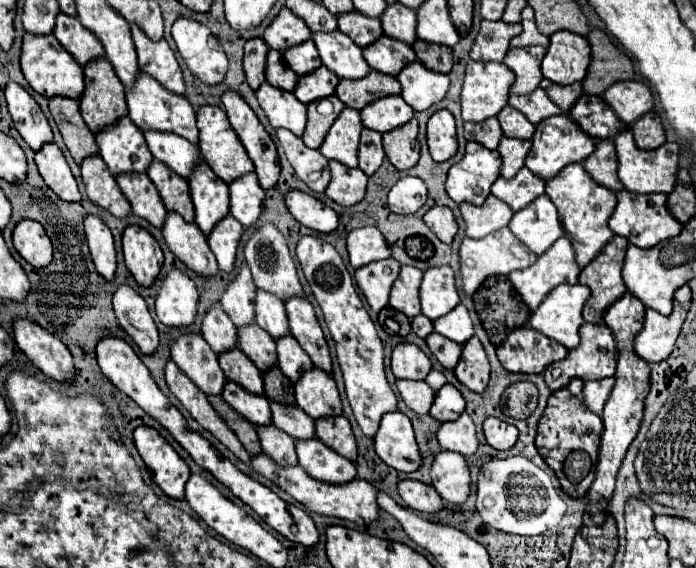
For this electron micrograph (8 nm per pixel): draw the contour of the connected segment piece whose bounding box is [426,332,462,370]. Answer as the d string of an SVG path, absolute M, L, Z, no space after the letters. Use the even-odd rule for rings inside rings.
M432 332L432 334L426 338L426 344L428 344L430 352L438 358L438 362L440 362L444 368L448 368L448 370L456 368L456 364L458 364L458 360L460 360L460 354L462 354L462 346L460 346L460 344L452 342L452 340L444 338L442 334L436 334L436 332Z

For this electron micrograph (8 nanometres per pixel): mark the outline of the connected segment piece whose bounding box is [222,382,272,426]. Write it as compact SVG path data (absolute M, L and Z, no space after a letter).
M226 382L222 398L250 424L254 426L270 426L272 424L272 414L270 414L270 404L266 398L248 394L234 382Z

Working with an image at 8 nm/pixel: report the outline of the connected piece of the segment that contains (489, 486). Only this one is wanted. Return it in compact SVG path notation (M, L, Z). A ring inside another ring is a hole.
M522 456L506 460L490 460L478 474L478 502L476 508L482 520L502 532L536 536L554 528L566 514L566 504L558 496L552 480L534 462Z

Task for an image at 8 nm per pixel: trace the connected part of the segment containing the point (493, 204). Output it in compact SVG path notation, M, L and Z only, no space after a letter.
M492 194L486 198L482 206L460 204L460 212L466 222L466 236L470 238L484 238L490 232L508 226L508 222L514 216L512 208Z

